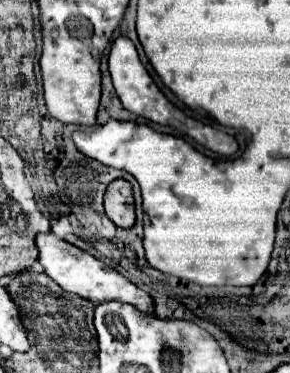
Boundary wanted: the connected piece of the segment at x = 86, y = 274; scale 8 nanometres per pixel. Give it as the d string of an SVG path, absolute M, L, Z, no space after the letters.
M41 233L37 235L37 249L39 249L39 263L43 271L53 277L65 291L71 291L83 299L103 303L103 301L121 301L137 307L141 313L153 313L153 299L149 293L133 285L127 277L117 275L115 269L107 267L103 261L95 259L91 253L81 251L79 247L59 239L55 233Z

